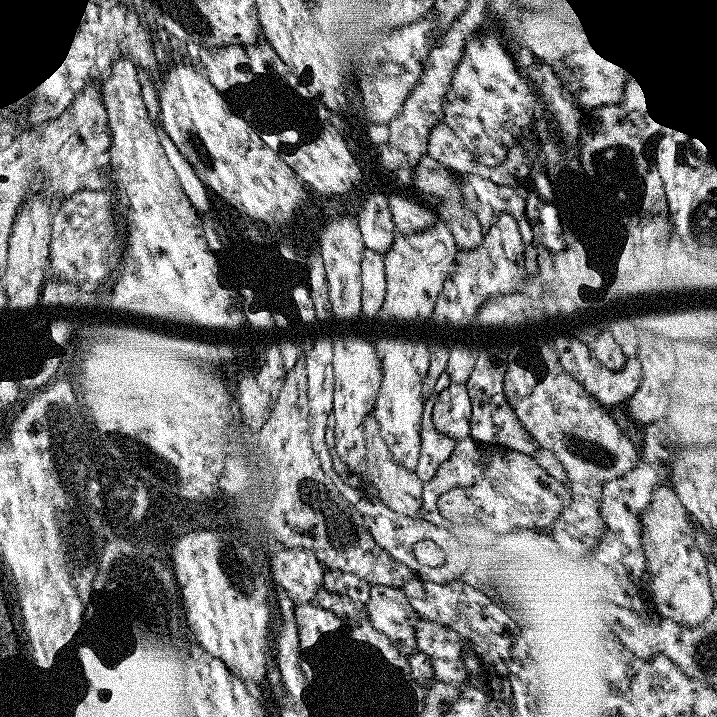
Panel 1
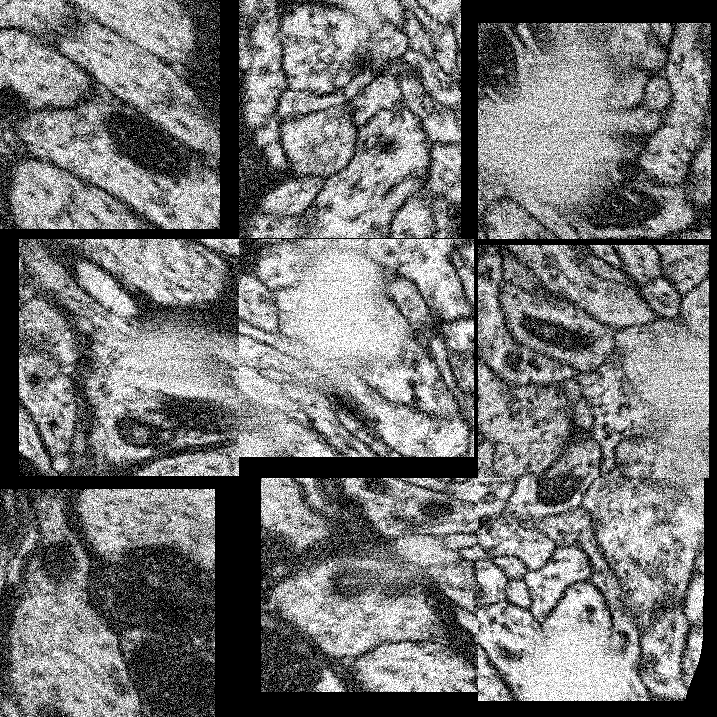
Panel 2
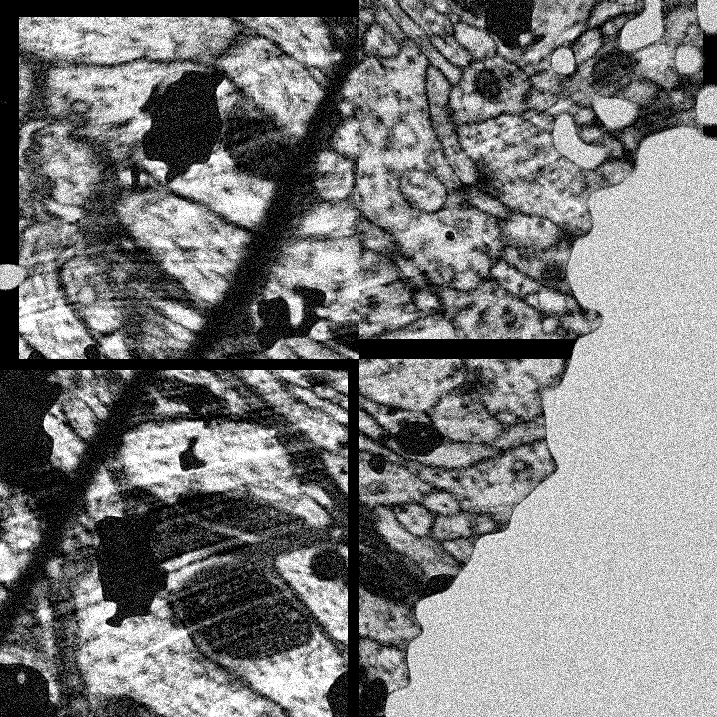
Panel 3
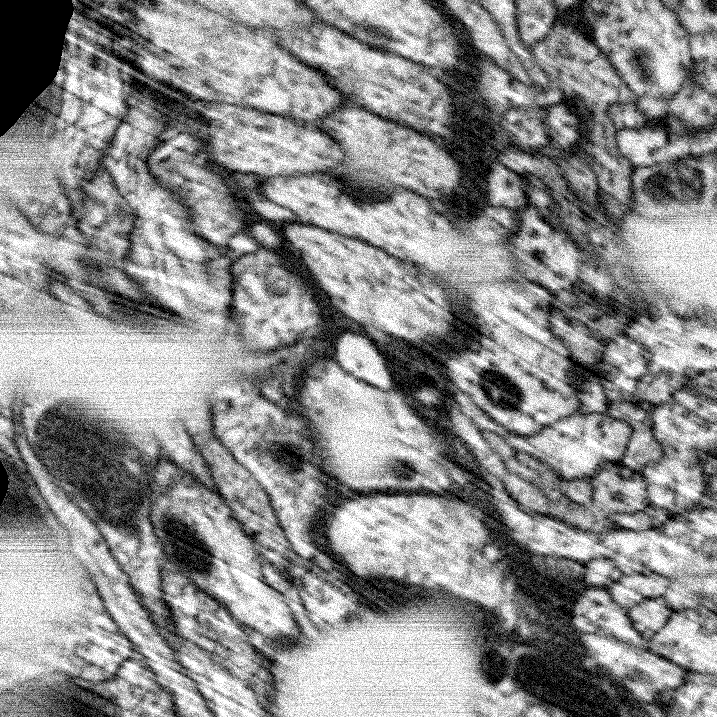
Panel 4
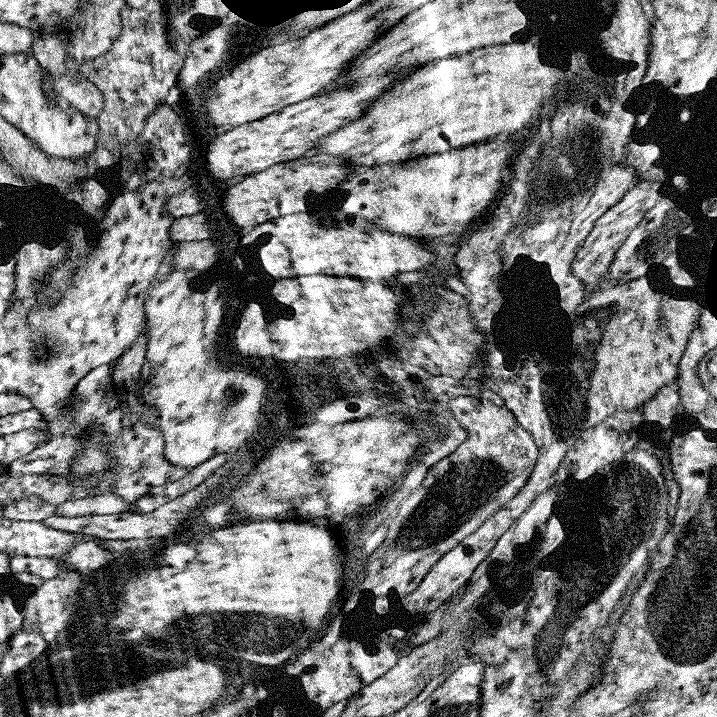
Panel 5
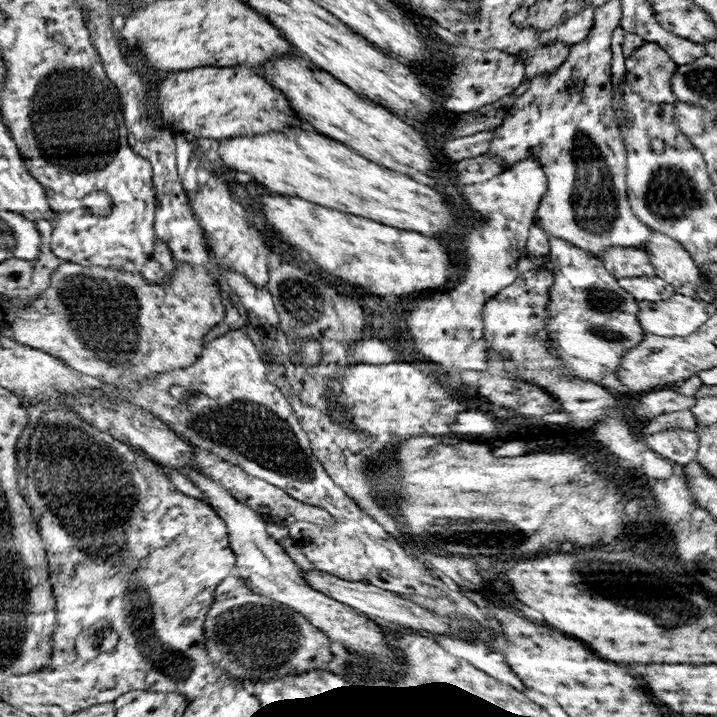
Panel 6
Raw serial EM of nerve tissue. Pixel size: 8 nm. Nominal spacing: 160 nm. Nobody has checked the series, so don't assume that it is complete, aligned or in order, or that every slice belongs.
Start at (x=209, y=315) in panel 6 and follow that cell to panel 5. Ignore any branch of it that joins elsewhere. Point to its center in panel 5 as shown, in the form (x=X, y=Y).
(x=612, y=349)

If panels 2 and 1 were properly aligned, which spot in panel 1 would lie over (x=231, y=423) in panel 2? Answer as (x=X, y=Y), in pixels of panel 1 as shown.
(x=249, y=363)

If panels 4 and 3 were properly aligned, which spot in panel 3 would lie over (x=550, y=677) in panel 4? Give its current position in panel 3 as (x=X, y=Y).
(x=388, y=580)

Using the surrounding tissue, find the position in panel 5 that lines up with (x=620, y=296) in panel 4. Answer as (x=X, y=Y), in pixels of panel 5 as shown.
(x=121, y=306)

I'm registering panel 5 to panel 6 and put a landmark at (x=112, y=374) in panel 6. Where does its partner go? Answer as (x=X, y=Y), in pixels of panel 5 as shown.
(x=570, y=429)

